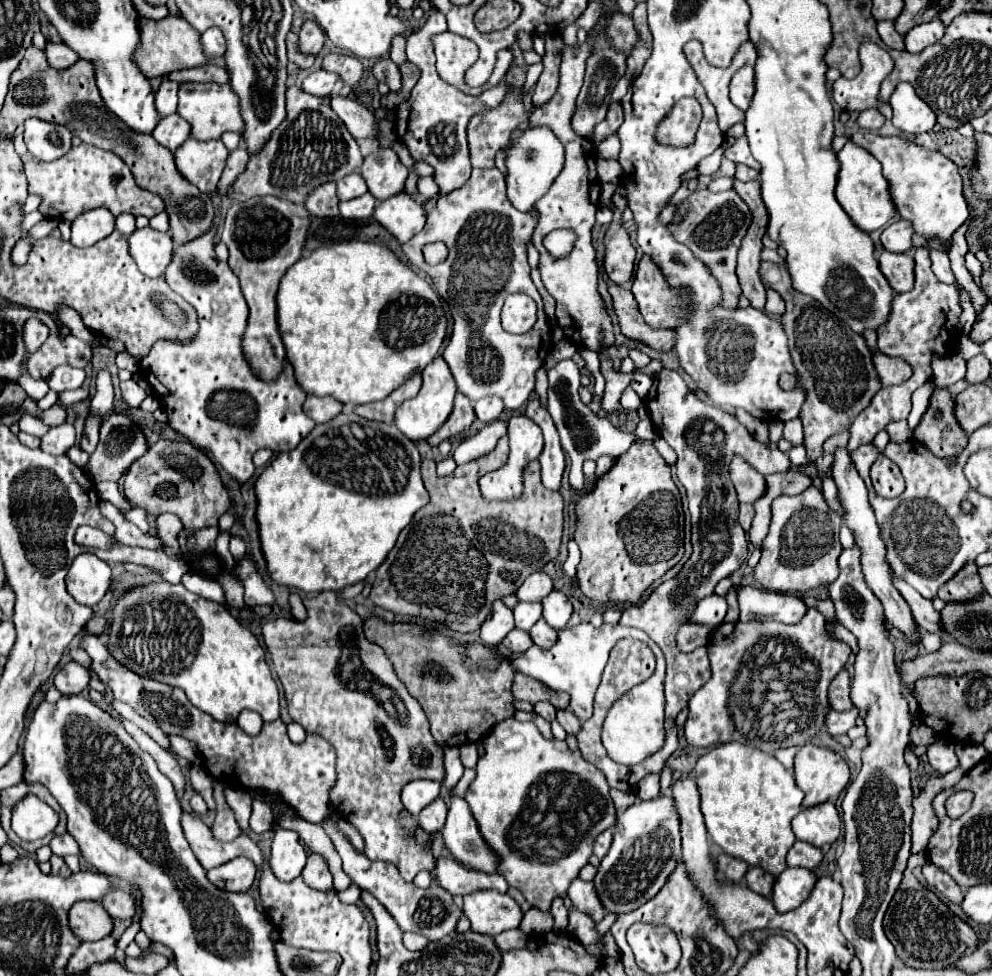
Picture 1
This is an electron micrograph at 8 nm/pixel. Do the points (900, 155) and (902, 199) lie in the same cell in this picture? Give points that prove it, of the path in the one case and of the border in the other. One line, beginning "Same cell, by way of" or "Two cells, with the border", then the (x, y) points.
Same cell, by way of (906, 176)

